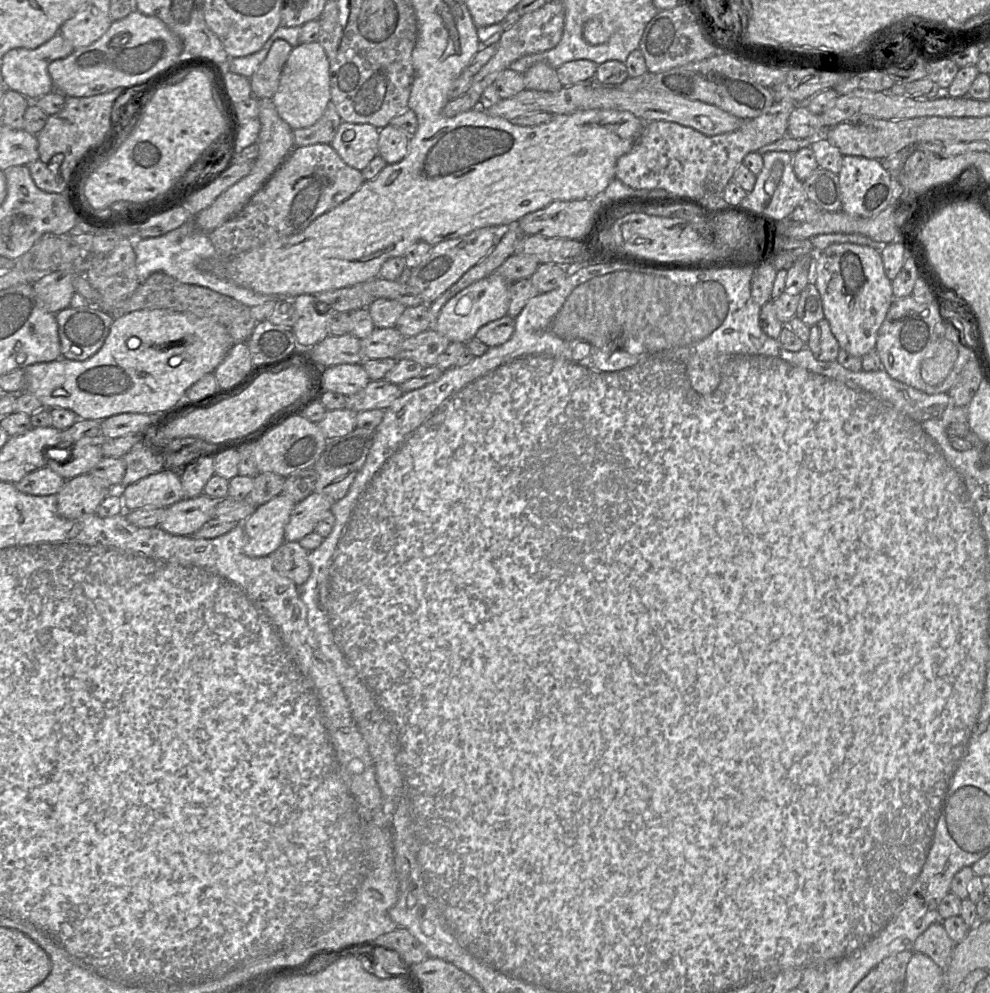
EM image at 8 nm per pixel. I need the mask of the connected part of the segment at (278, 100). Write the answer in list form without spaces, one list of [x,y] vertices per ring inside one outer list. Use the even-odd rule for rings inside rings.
[[[319,42],[300,43],[292,48],[272,101],[280,118],[293,130],[312,126],[322,117],[331,102],[331,91],[329,61]]]

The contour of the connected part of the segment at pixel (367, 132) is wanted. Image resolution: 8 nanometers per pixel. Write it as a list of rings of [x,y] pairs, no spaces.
[[[342,122],[330,145],[348,166],[362,171],[379,153],[379,133],[371,124]]]

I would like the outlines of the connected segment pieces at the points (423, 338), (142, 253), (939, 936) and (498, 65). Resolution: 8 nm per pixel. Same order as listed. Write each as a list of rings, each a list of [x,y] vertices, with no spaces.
[[[429,328],[415,336],[405,337],[396,356],[397,361],[410,359],[423,367],[436,364],[438,356],[450,344],[450,340],[434,328]]]
[[[194,217],[180,227],[157,237],[134,240],[136,255],[136,275],[139,284],[143,283],[155,272],[164,272],[184,284],[197,285],[211,289],[217,293],[229,296],[242,304],[253,307],[268,301],[284,301],[294,298],[284,295],[264,295],[251,289],[239,286],[228,279],[221,279],[212,273],[199,270],[199,261],[209,257],[218,256],[217,251],[209,239],[210,232],[203,232],[196,224]]]
[[[931,924],[914,942],[914,952],[929,956],[944,972],[946,972],[955,943],[948,936],[943,924]]]
[[[547,1],[540,9],[527,13],[509,30],[502,33],[494,57],[473,76],[471,91],[482,95],[484,90],[492,86],[497,77],[521,57],[549,51],[560,42],[564,32],[565,11],[561,2]]]

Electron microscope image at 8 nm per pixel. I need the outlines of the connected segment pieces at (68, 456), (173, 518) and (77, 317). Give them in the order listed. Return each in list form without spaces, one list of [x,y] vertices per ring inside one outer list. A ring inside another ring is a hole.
[[[99,442],[59,443],[46,451],[47,467],[65,480],[89,473],[103,459]]]
[[[205,494],[184,498],[165,508],[157,527],[173,535],[193,535],[206,522],[214,518],[218,500]]]
[[[95,305],[68,307],[55,314],[61,358],[84,361],[103,346],[114,317]]]

